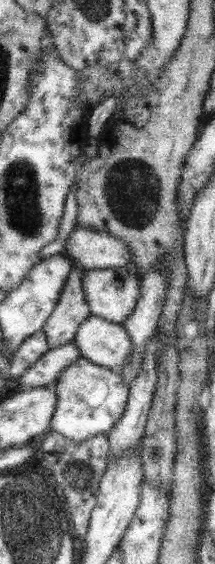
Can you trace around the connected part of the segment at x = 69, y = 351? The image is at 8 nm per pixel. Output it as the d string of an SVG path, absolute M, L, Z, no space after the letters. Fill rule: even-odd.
M74 342L49 349L19 376L22 390L53 386L59 380L66 366L72 365L80 356L80 350Z

